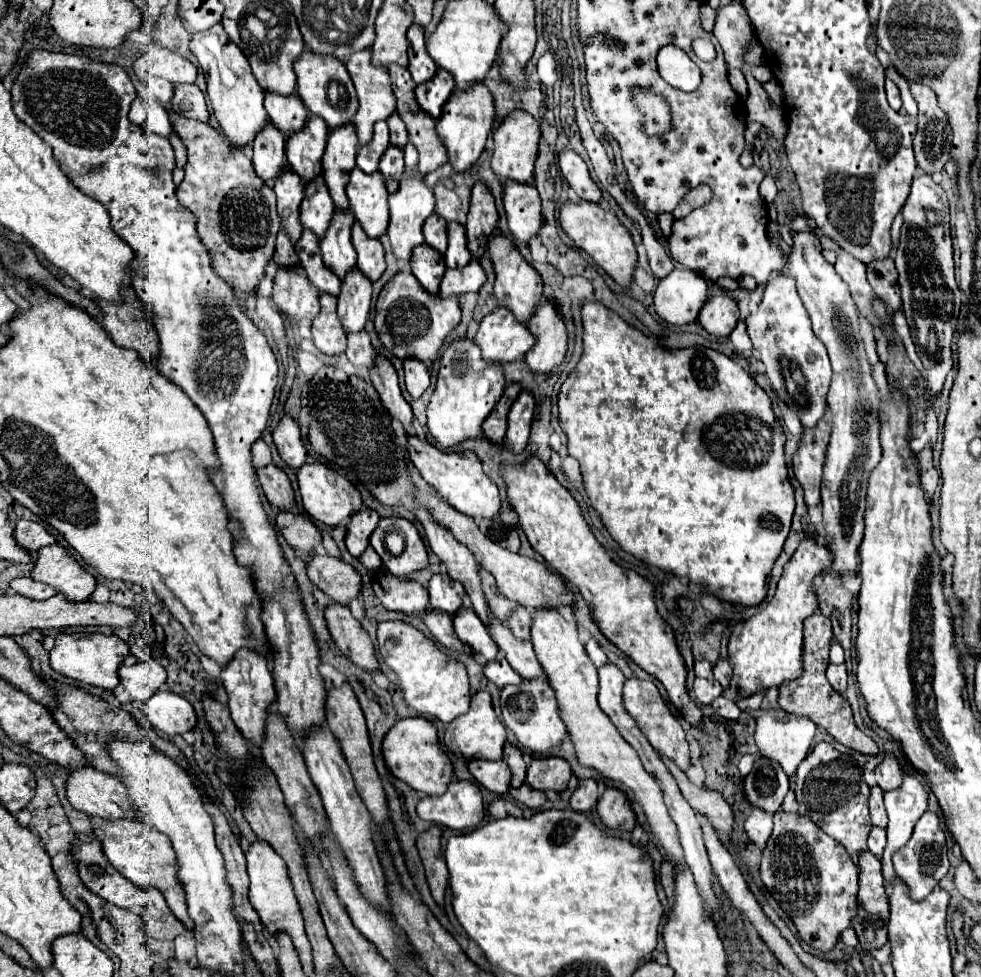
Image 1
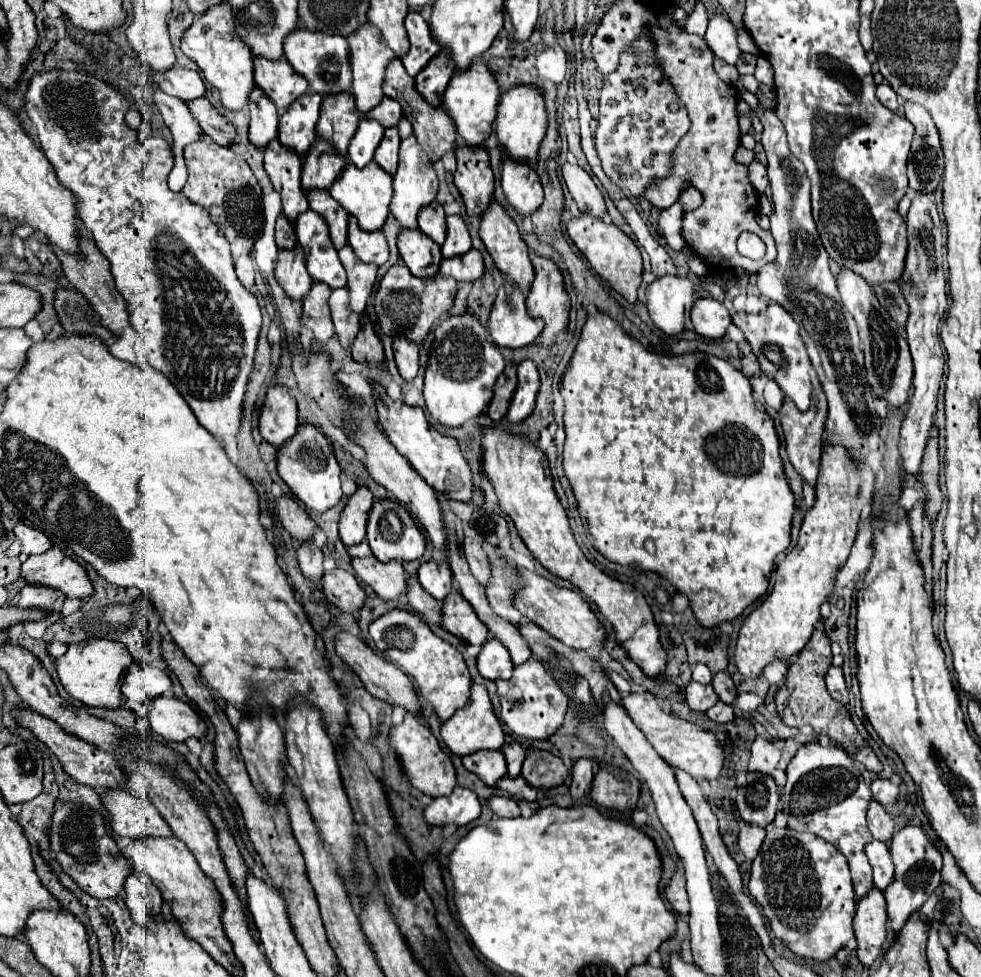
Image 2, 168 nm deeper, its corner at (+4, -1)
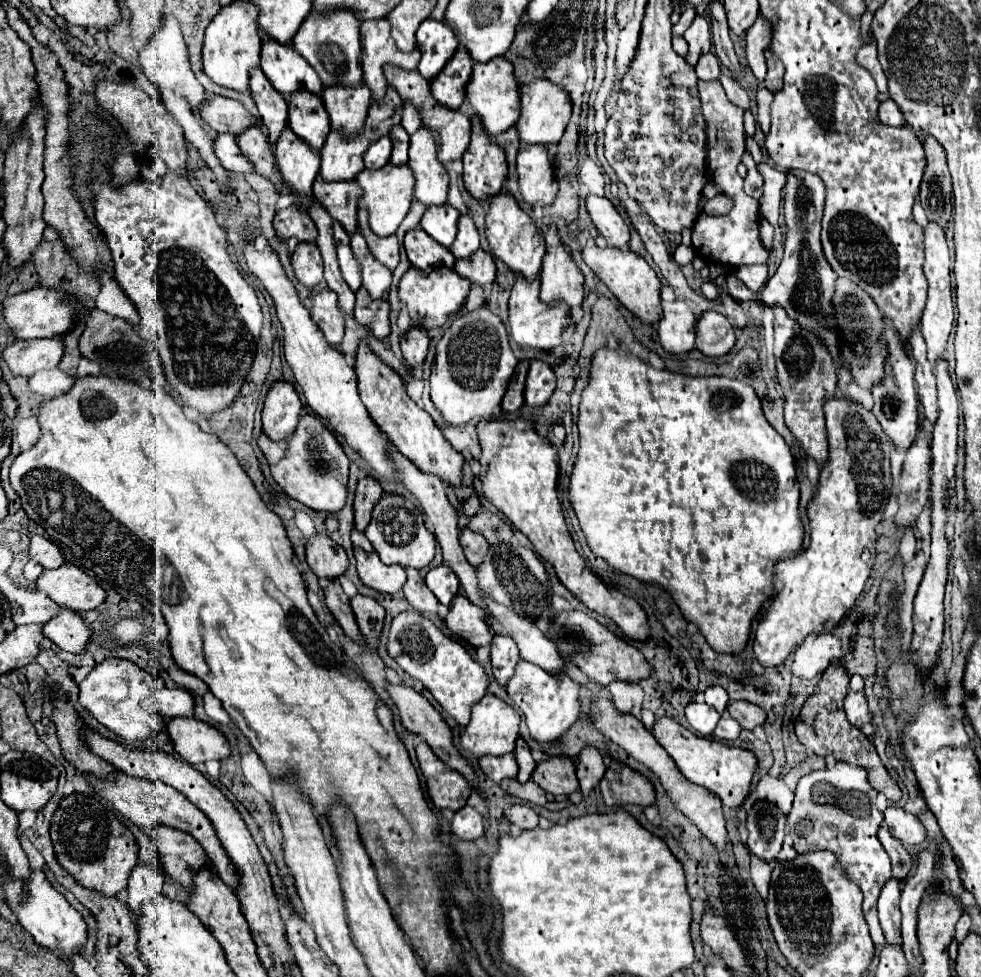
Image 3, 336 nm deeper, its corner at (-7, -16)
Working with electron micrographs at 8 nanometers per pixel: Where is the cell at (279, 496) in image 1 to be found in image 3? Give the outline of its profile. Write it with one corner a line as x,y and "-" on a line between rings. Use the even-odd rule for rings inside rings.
326,534
324,538
312,538
306,544
306,560
312,572
318,578
326,578
326,580
340,578
350,564
344,548
338,546
334,540
330,540

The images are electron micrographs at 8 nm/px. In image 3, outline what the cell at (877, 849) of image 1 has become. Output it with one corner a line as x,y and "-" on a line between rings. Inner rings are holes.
892,878
892,880
886,882
886,886
882,888
880,898
878,898
880,926
884,930
884,936
886,936
888,944
900,944
902,942
902,936
900,936
900,908
898,908
900,890
902,890
902,884

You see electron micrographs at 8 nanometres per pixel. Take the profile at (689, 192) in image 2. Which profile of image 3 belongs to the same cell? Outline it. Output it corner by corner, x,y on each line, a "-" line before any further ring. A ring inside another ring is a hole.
718,194
718,196
714,196
712,200
706,200
706,204
704,204
704,212
712,214
712,216
726,214
730,208
732,208
732,200
726,198
724,194

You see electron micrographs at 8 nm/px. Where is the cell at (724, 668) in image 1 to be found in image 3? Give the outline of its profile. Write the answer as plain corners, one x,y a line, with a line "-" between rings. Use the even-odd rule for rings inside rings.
742,700
730,702
728,712
734,720
738,720
738,724
744,730
754,730
756,726
764,724
764,720
766,720
766,712
762,708
758,708
756,704
750,704
750,702
742,702

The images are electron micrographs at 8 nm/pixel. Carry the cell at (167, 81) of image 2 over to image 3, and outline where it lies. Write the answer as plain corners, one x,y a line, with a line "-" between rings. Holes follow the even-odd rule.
216,96
202,106
202,118
216,132
230,132
230,134
244,132
246,128
252,128
258,122
258,118
252,116
240,102
222,96

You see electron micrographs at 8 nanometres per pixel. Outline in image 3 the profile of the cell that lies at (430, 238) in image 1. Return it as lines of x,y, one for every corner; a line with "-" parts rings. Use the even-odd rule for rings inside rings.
442,204
442,206
426,208
426,212
424,212
422,220
420,220
420,226
438,244
448,248
456,238
458,218
460,218
460,212
456,208
452,208
450,204

